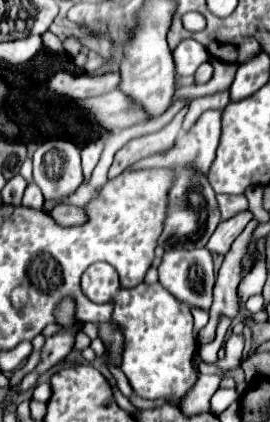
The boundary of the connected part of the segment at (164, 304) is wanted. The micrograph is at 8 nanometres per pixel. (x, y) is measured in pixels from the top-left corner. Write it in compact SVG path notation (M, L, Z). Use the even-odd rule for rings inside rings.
M96 262L81 277L83 293L93 302L112 302L112 320L124 330L126 348L122 356L122 372L130 380L134 392L140 398L156 400L168 398L170 404L192 388L196 374L192 370L194 338L192 338L192 312L188 304L176 300L166 292L162 284L138 284L134 288L122 288L116 270L110 264Z

